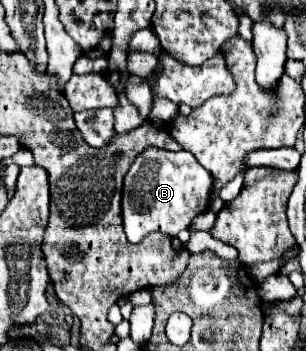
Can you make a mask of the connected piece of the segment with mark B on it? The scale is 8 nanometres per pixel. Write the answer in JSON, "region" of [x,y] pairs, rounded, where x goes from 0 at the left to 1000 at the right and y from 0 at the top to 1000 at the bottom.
{"region":[[[480,422],[467,439],[441,450],[428,467],[408,530],[402,530],[402,644],[422,689],[461,689],[487,661],[533,661],[552,672],[578,672],[592,655],[611,655],[631,621],[683,593],[683,558],[696,536],[696,501],[683,484],[650,473],[650,462],[624,444],[624,433],[546,433],[513,422]]]}

